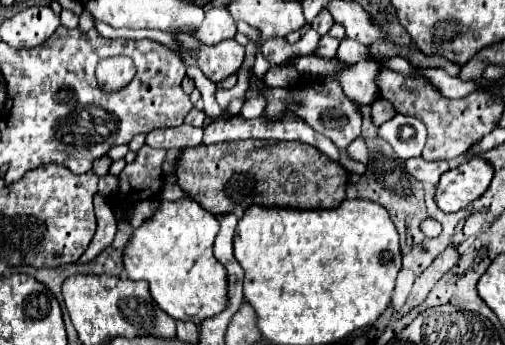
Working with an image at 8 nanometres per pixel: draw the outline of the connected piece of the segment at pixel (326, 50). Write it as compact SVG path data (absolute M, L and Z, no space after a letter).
M325 34L321 38L321 44L319 44L319 50L317 50L317 56L323 56L323 58L333 58L337 54L337 48L339 48L341 40L337 38L331 38L329 34Z

